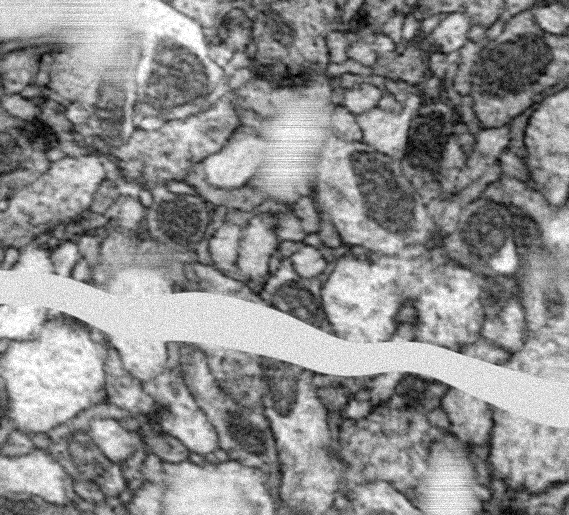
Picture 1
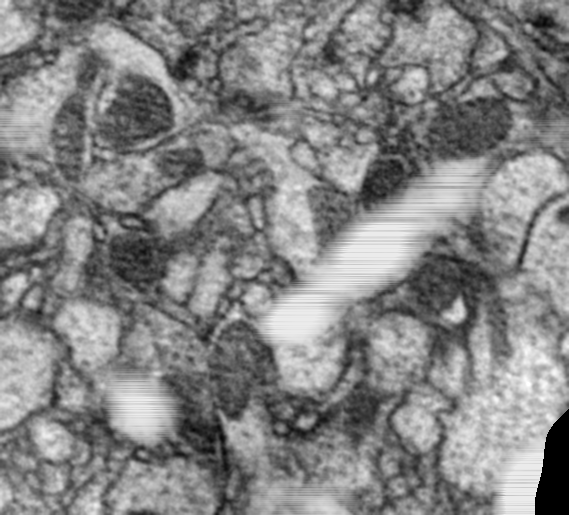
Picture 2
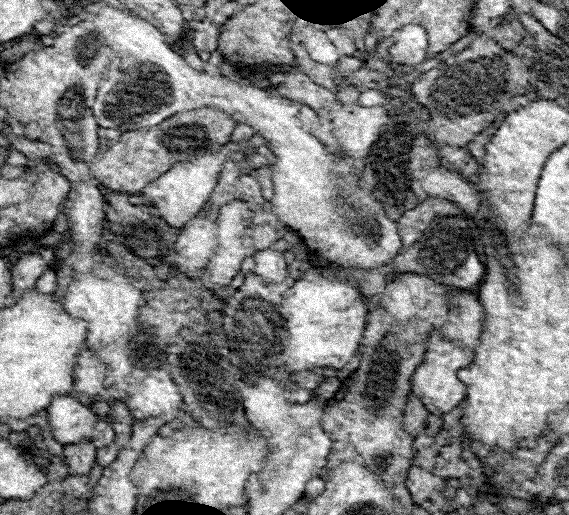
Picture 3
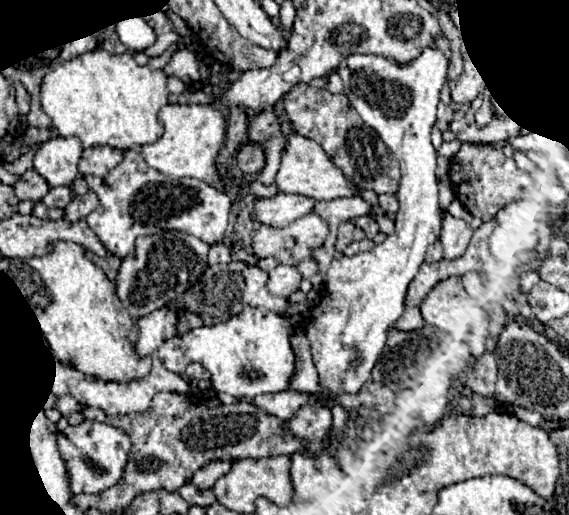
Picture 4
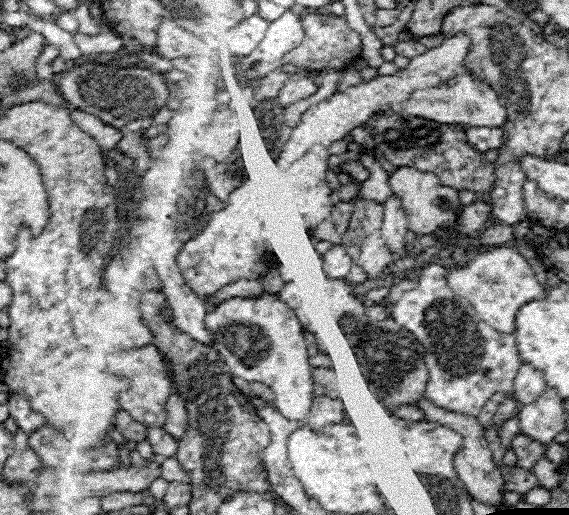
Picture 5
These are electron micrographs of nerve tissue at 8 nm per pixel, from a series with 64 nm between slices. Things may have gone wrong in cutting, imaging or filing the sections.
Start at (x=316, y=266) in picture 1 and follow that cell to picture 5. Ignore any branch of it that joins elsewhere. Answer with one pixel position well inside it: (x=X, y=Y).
(x=336, y=264)

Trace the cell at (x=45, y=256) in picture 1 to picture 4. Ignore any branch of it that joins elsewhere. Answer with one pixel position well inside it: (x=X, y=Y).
(x=133, y=32)

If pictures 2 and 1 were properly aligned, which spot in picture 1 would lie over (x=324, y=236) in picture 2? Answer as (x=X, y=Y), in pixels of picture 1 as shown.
(x=369, y=198)

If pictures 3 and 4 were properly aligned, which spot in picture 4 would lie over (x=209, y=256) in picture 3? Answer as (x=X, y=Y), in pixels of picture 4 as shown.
(x=264, y=223)

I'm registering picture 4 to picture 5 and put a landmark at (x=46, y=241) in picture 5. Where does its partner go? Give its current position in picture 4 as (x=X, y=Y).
(x=428, y=500)

